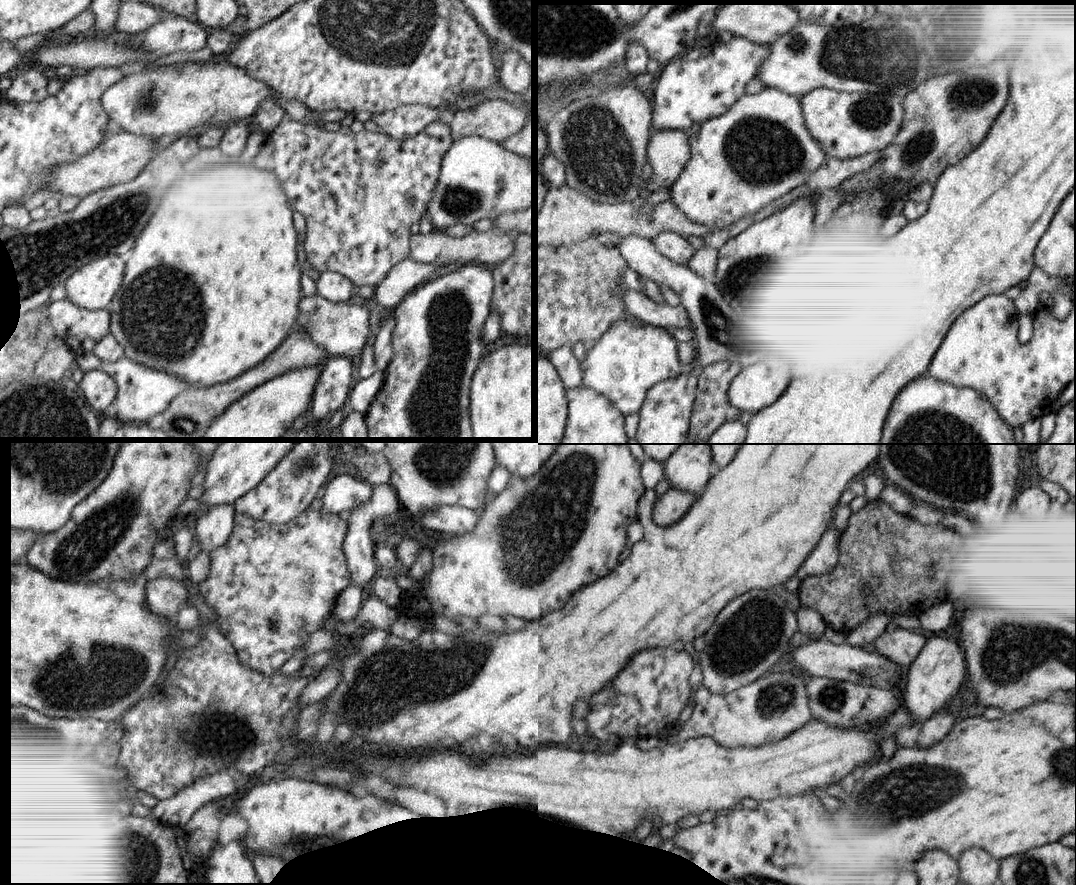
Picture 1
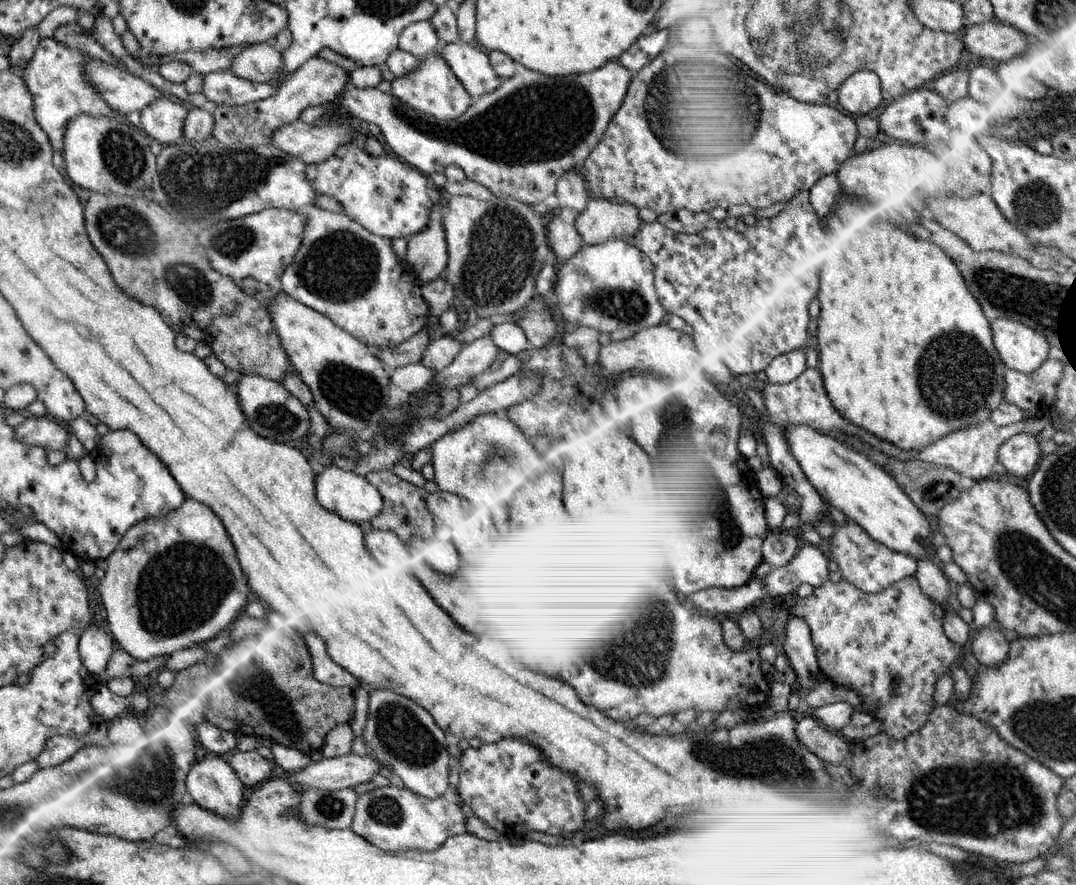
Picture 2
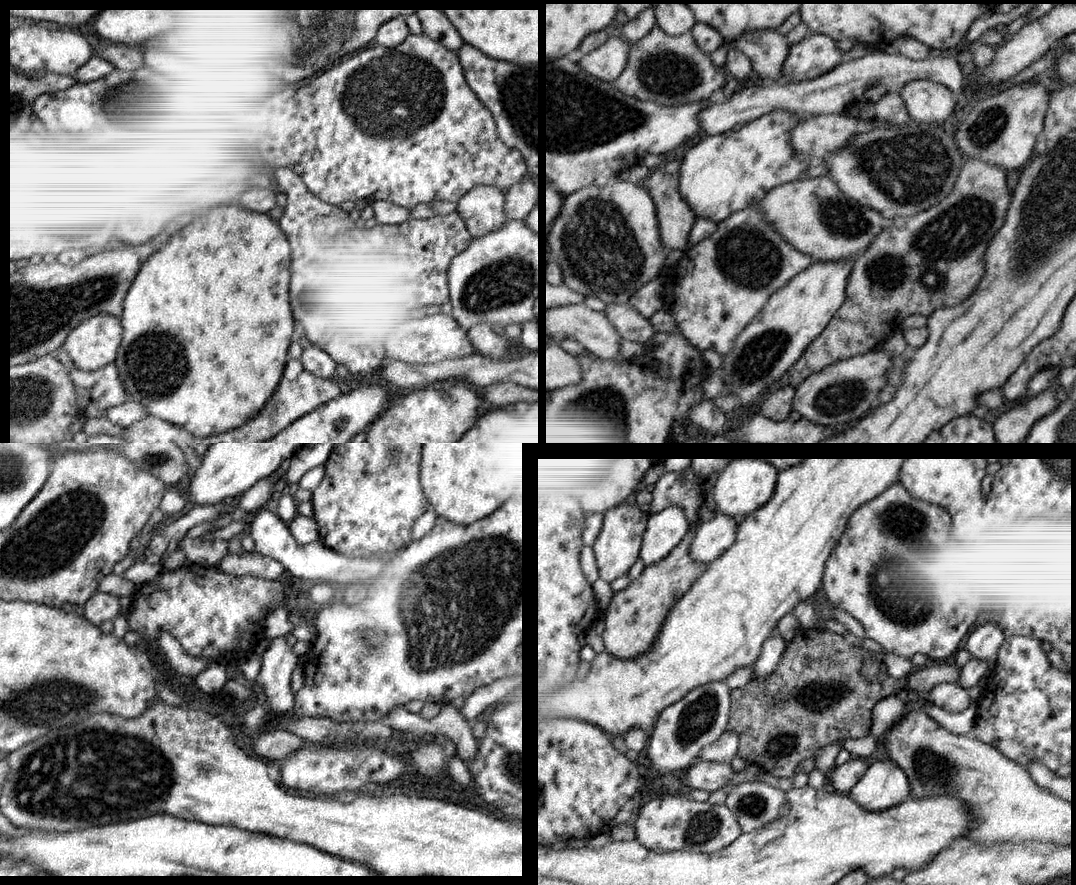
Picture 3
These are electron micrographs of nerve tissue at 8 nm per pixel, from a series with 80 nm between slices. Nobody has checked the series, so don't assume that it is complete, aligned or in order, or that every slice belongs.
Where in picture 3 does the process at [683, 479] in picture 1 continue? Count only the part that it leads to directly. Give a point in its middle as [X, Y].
[663, 531]

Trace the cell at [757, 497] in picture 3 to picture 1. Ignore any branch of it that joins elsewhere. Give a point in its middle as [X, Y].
[755, 386]

